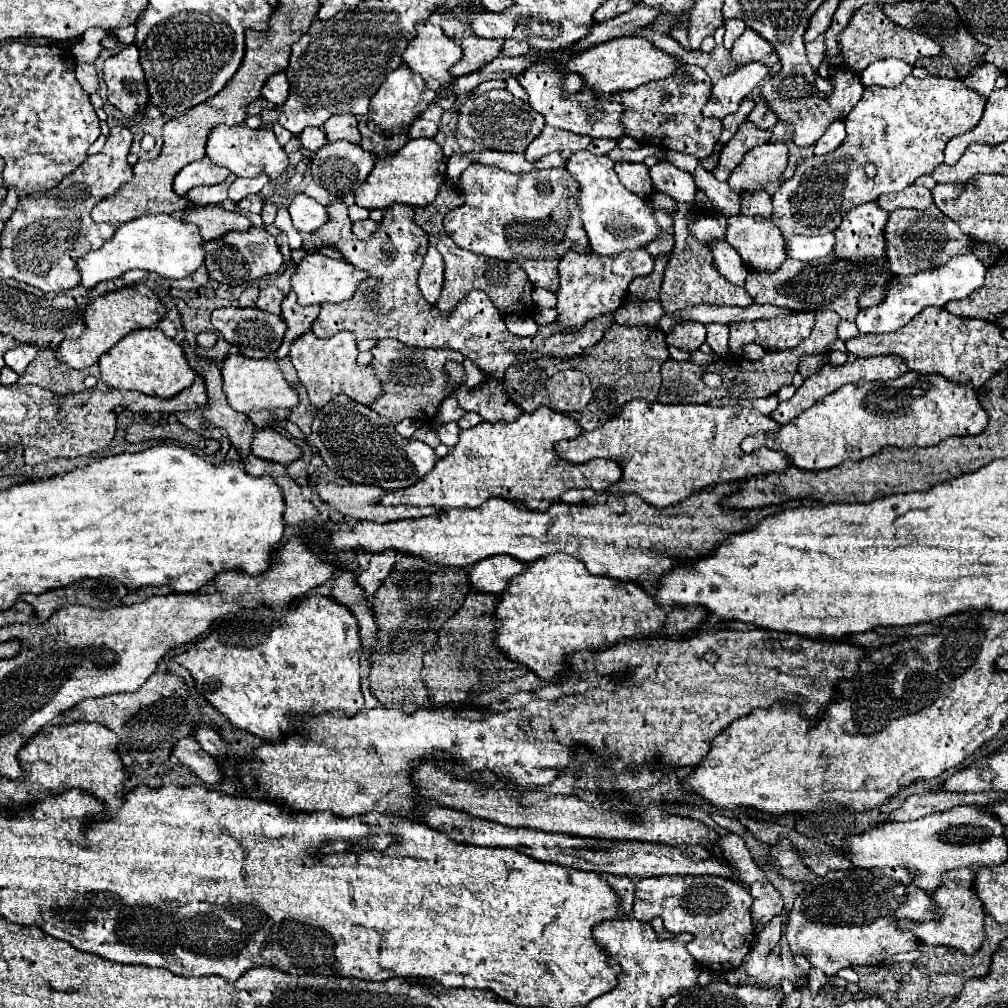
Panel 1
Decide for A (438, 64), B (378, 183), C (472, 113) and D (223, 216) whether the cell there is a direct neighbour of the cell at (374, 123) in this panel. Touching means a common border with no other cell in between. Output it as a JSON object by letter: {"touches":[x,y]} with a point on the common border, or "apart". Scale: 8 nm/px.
{"A":{"touches":[421,78]},"B":{"touches":[395,151]},"C":"apart","D":"apart"}

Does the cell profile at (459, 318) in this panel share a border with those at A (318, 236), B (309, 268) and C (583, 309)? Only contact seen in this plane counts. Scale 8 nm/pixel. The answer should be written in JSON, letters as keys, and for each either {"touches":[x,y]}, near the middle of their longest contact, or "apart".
{"A":{"touches":[341,239]},"B":{"touches":[355,287]},"C":{"touches":[585,323]}}

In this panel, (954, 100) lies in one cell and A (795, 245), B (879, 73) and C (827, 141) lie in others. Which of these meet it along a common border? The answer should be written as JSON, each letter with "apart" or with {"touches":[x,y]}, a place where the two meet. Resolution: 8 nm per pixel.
{"A":{"touches":[806,235]},"B":{"touches":[888,86]},"C":{"touches":[838,146]}}

